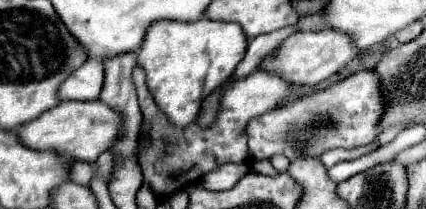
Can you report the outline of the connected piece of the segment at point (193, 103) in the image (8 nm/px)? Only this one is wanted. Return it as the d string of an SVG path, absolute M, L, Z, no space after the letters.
M216 20L196 22L154 22L138 50L138 64L146 70L146 84L158 108L176 128L190 126L198 112L202 98L222 86L244 58L248 38L236 24Z

